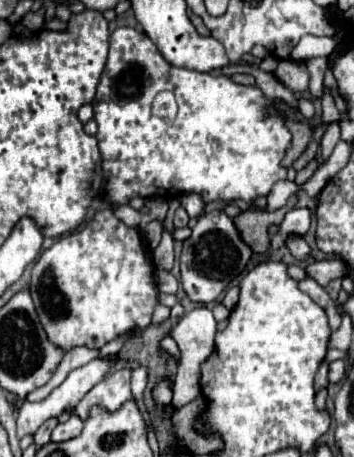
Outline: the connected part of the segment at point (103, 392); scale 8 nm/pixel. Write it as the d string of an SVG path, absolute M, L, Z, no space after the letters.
M128 366L124 368L116 368L110 374L104 376L104 380L100 384L96 384L76 406L76 414L86 420L88 412L94 406L100 406L108 412L116 412L122 408L122 404L126 400L132 398L130 394L130 374L132 370Z

